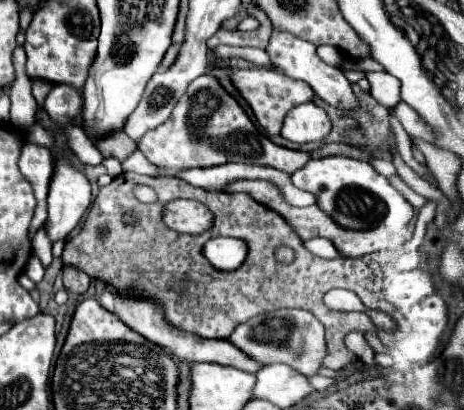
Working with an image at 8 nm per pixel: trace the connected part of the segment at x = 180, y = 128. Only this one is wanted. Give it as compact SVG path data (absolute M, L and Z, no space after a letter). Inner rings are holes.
M202 75L184 93L184 97L178 101L176 109L172 111L172 117L158 125L156 129L150 129L144 133L144 137L138 141L138 149L156 165L166 167L170 175L176 169L188 169L188 167L212 167L222 163L252 163L252 165L270 165L288 173L294 173L296 169L304 167L310 159L304 151L292 151L280 145L274 145L268 137L260 135L248 115L242 111L242 107L236 103L234 97L230 97L220 85L218 79L212 75Z

